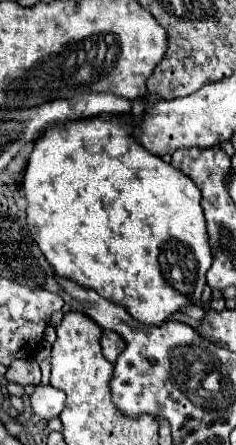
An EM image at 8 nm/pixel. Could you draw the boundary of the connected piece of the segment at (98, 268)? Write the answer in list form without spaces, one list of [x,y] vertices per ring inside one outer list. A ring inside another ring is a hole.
[[[93,118],[93,120],[77,120],[77,122],[67,122],[67,124],[47,128],[33,144],[33,152],[29,154],[29,164],[27,164],[27,170],[25,170],[23,180],[21,180],[21,190],[27,198],[27,226],[29,226],[29,232],[33,234],[33,240],[37,242],[39,250],[45,254],[47,262],[53,266],[53,270],[59,276],[73,278],[81,286],[93,288],[105,300],[129,310],[129,314],[135,320],[139,320],[143,324],[153,324],[153,326],[161,326],[171,314],[175,314],[183,306],[201,302],[201,292],[205,288],[205,272],[209,270],[209,266],[213,262],[209,240],[207,240],[205,216],[203,216],[203,210],[201,210],[201,204],[199,204],[201,192],[191,178],[177,172],[171,164],[165,164],[159,156],[149,154],[137,142],[135,130],[131,126],[125,126],[125,124],[113,122],[113,120]]]

